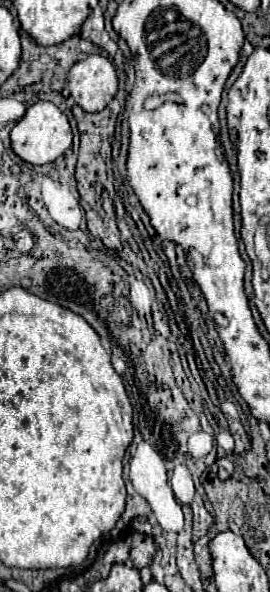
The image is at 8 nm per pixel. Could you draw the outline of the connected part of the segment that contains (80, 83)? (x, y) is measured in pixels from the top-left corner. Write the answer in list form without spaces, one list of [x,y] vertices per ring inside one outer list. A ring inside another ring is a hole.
[[[91,54],[79,60],[69,72],[71,98],[85,112],[101,112],[117,92],[117,74],[109,58]]]

